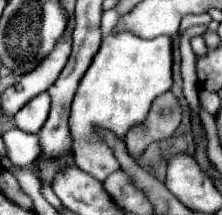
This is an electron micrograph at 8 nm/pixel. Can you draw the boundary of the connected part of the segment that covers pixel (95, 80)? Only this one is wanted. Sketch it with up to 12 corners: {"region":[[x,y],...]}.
{"region":[[105,37],[71,105],[75,165],[119,169],[121,139],[171,89],[173,39]]}

